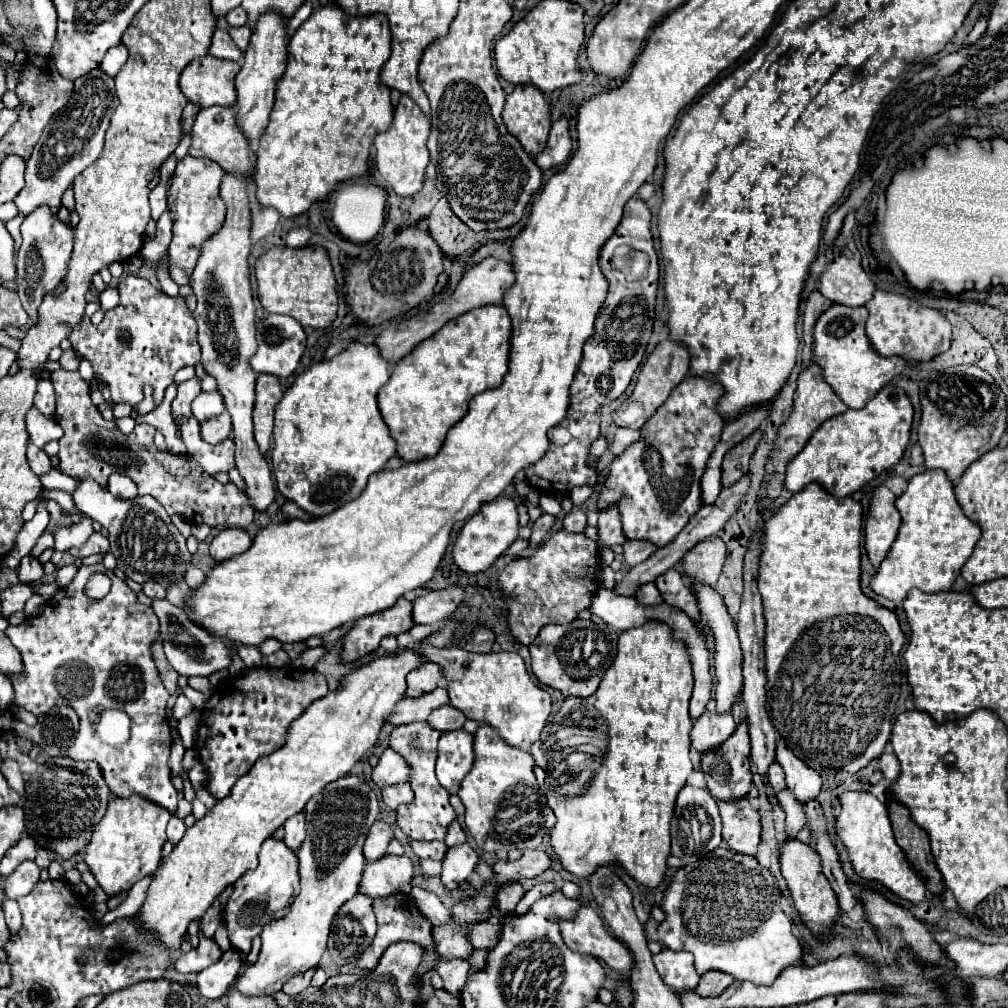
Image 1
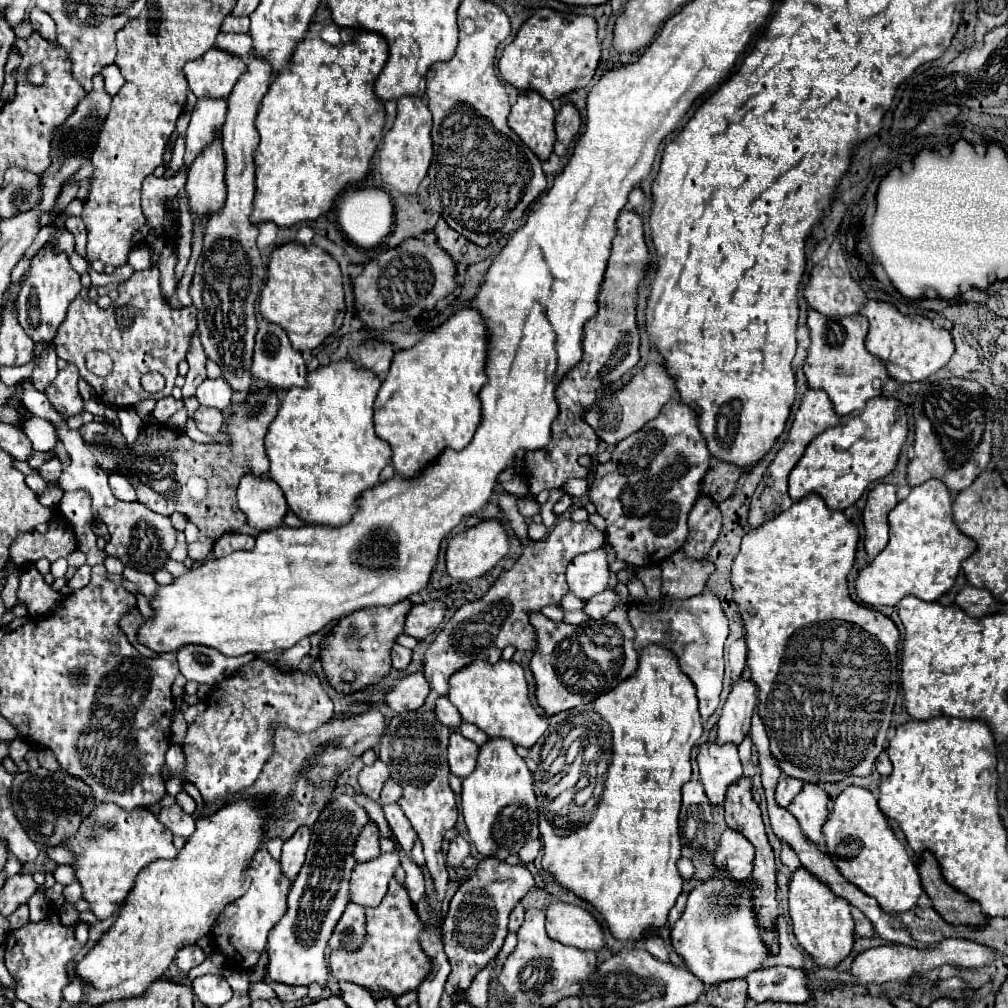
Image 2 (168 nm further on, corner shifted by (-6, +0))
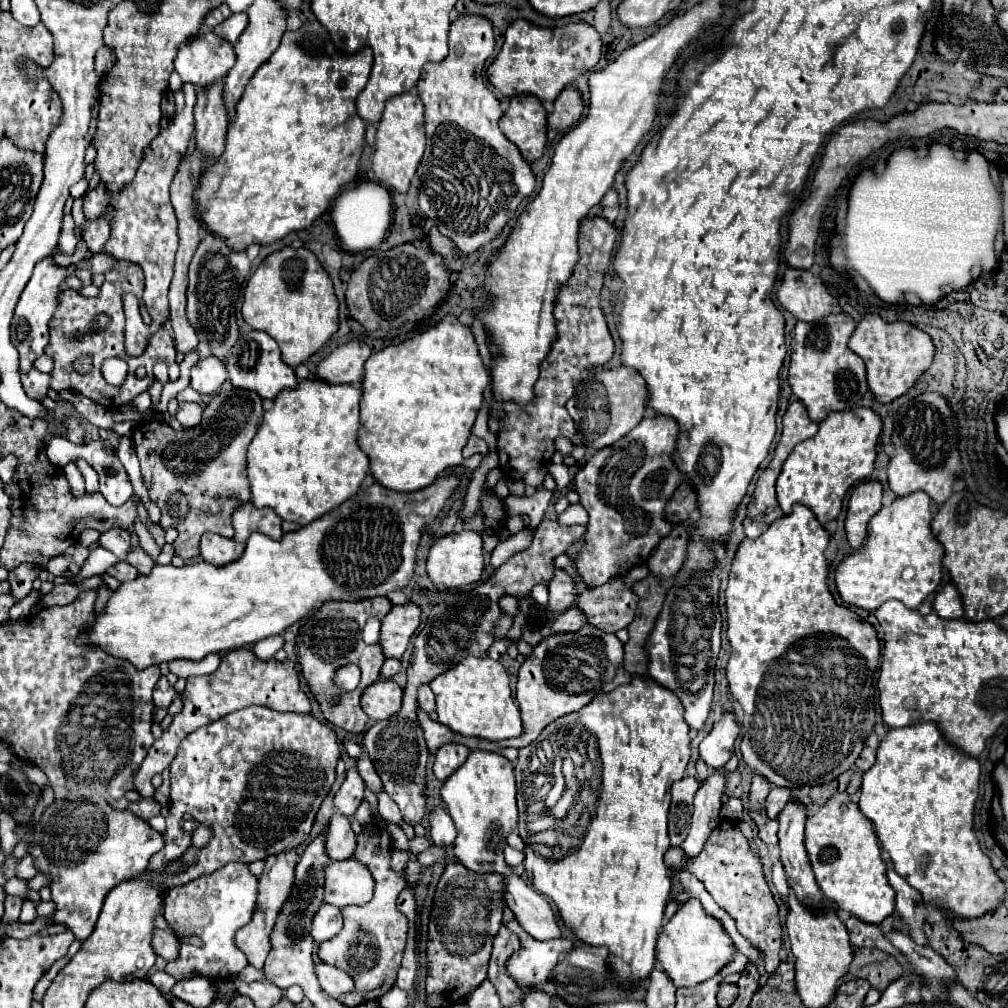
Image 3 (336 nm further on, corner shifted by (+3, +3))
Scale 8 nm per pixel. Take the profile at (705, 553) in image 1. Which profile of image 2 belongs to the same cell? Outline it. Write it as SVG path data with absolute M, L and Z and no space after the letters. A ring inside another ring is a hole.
M682 550L668 556L662 564L662 596L684 600L704 592L714 564L706 560L688 560Z

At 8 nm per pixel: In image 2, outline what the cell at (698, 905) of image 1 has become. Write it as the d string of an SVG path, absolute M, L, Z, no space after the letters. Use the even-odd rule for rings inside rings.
M716 872L714 880L698 884L686 902L686 910L670 930L670 944L684 960L686 968L706 986L746 978L752 970L760 970L768 958L768 948L760 940L762 930L756 924L748 884L738 884Z

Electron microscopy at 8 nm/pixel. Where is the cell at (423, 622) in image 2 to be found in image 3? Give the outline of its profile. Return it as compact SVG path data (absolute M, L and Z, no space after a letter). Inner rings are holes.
M415 603L393 605L387 617L381 623L381 639L385 657L401 657L407 649L411 635L417 631L421 623L421 607Z

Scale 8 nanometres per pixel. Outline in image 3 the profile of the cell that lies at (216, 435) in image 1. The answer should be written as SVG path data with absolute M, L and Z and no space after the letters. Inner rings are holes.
M181 403L177 411L177 421L181 421L183 427L195 427L201 423L201 405L197 403Z

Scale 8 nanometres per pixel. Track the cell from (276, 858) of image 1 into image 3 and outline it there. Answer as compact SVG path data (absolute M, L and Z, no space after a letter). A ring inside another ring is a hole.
M227 863L211 875L203 875L187 885L175 887L165 895L165 919L173 929L185 935L197 935L203 945L181 945L179 959L167 963L165 971L173 977L183 977L199 971L209 979L227 979L247 967L247 957L235 945L235 933L245 927L255 913L259 879L249 871L247 863Z

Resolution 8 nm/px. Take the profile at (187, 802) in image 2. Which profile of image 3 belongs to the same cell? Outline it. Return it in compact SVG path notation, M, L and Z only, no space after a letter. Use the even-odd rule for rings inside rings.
M165 769L161 774L163 776L163 784L160 788L155 791L155 799L162 807L168 807L170 805L170 777L169 769Z

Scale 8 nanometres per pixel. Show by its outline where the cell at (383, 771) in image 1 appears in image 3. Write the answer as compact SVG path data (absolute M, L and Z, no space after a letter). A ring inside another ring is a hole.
M351 767L351 769L347 771L347 779L343 781L341 789L339 789L337 795L335 795L335 807L337 807L343 815L351 817L351 815L357 811L357 807L361 805L363 797L365 797L365 781L359 779L357 767Z

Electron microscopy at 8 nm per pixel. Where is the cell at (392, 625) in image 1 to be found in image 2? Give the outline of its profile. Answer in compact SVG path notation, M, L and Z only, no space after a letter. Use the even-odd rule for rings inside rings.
M400 600L394 606L376 606L376 608L370 606L370 608L346 614L344 620L338 620L332 626L332 630L328 632L328 636L324 636L320 644L320 662L326 674L326 680L336 692L352 694L372 684L378 684L382 678L390 674L392 670L390 650L394 646L394 638L404 632L404 620L410 608L412 608L410 600ZM344 670L354 670L358 674L356 682L344 684L340 680L340 674Z

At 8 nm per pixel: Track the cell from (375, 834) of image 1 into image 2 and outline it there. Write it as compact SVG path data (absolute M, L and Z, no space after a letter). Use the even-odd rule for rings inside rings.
M368 822L368 826L364 826L364 830L360 832L360 838L356 838L356 846L352 850L352 856L356 858L356 862L368 862L372 858L376 858L376 854L380 854L380 834L376 824Z

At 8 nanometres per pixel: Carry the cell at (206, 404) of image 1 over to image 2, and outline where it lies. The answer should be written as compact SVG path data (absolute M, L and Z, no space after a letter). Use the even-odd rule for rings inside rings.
M206 378L198 390L196 390L196 398L202 406L210 406L210 408L228 408L230 406L230 396L232 396L232 388L228 386L228 382L224 382L224 378Z

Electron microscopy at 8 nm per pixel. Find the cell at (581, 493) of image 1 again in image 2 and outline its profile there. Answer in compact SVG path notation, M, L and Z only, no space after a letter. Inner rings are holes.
M568 478L564 482L562 490L570 496L584 496L588 492L588 482L584 478Z

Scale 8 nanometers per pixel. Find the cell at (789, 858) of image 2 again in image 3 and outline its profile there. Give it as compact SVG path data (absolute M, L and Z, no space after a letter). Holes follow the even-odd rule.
M777 861L773 865L773 885L777 887L783 903L787 903L787 897L789 897L789 885L787 885L787 877L785 877L785 867L781 861Z

